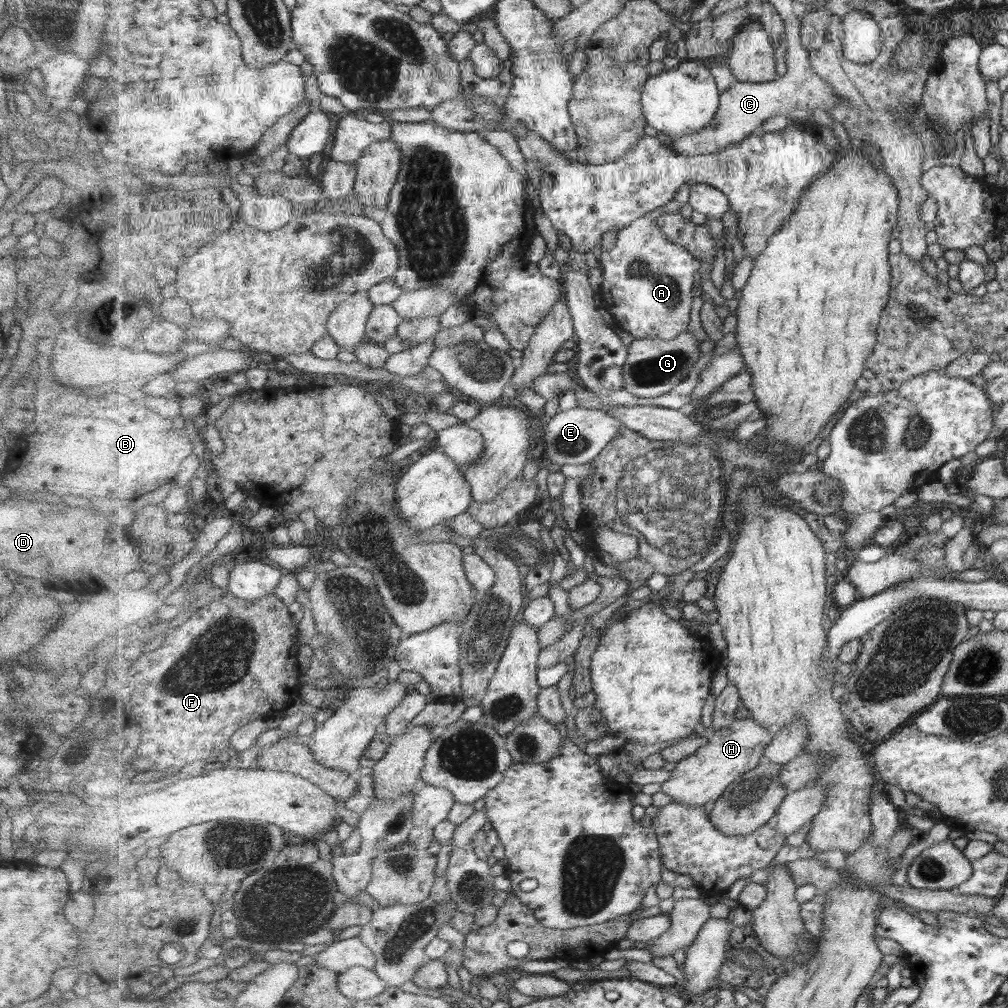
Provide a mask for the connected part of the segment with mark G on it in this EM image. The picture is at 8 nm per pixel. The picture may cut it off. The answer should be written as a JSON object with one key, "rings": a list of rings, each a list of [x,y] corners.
{"rings":[[[689,331],[677,336],[677,340],[661,338],[634,339],[629,345],[629,356],[623,367],[625,390],[639,398],[659,398],[683,382],[693,370],[695,363],[701,358],[700,340]]]}

